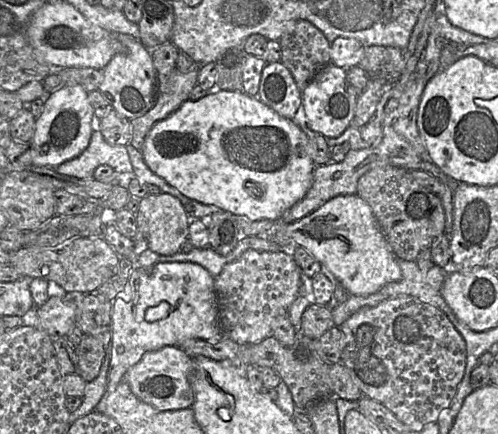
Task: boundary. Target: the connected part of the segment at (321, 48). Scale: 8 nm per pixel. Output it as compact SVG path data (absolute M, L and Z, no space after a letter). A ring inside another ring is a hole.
M299 20L278 40L280 62L290 71L300 91L327 64L331 63L330 43L307 20Z

